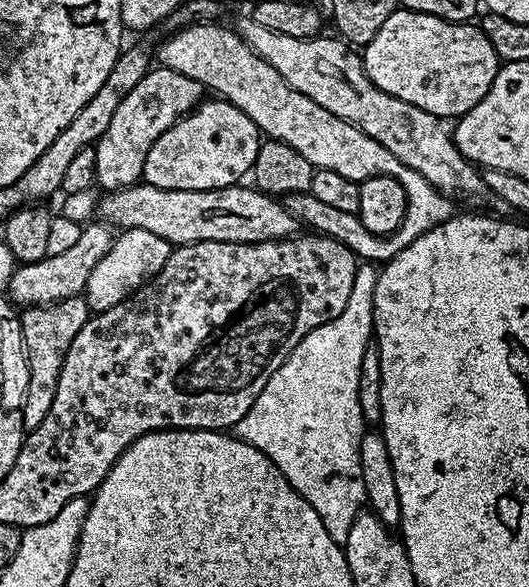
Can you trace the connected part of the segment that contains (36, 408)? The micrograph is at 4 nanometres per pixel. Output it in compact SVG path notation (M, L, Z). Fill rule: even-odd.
M83 296L62 299L49 305L29 305L19 310L21 338L24 340L24 354L30 371L30 383L26 383L26 399L18 410L25 430L31 431L38 427L38 423L42 423L42 419L46 419L46 411L50 411L50 403L54 403L54 395L58 391L58 375L62 375L66 351L70 351L74 335L82 331L89 316L88 302Z

